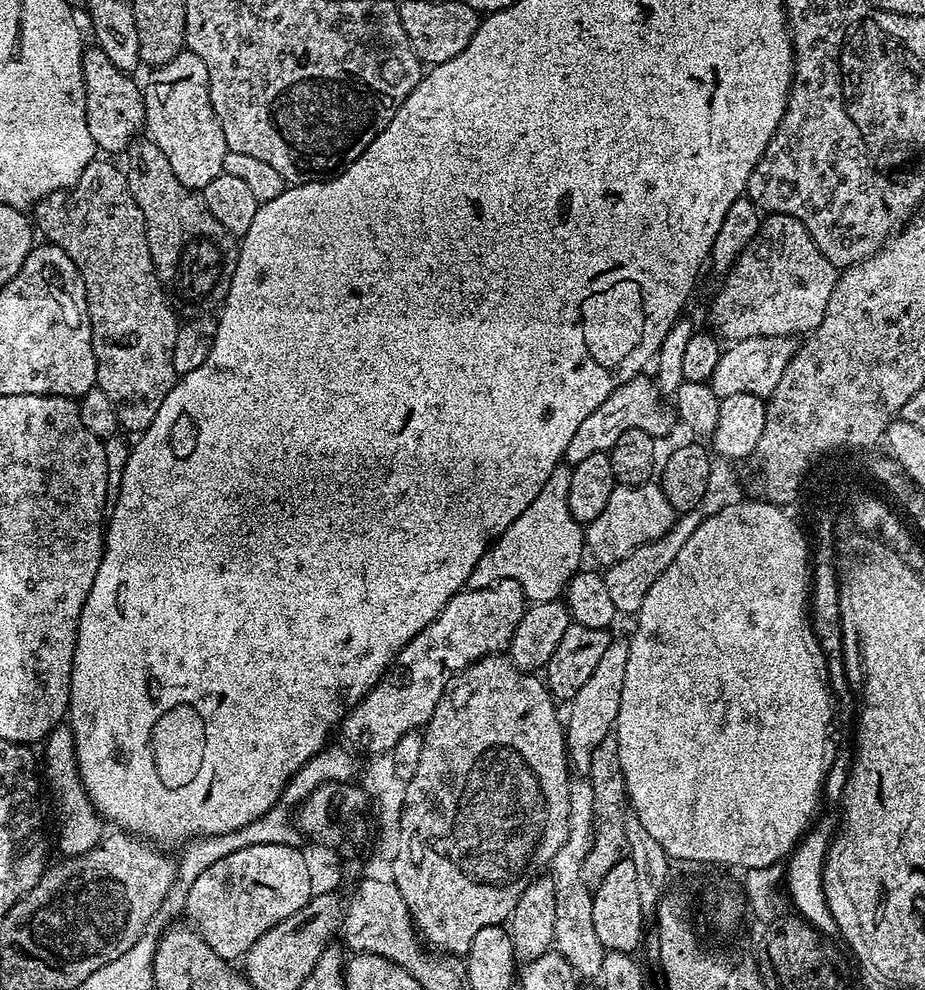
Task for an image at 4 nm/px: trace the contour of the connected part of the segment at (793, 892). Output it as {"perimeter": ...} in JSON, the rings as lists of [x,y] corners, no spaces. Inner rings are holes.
{"perimeter":[[[817,815],[813,825],[801,836],[796,847],[786,857],[784,882],[786,895],[791,907],[806,922],[812,922],[814,928],[827,938],[840,936],[840,928],[834,922],[834,914],[830,914],[830,906],[826,902],[824,893],[824,863],[828,857],[828,847],[832,844],[832,837],[838,827],[835,815]]]}

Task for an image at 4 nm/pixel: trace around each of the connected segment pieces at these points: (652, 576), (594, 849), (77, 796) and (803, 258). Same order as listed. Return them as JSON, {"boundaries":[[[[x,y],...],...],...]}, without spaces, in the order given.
{"boundaries":[[[[696,510],[677,515],[676,521],[670,526],[670,530],[666,530],[666,534],[662,534],[662,538],[654,538],[654,542],[638,545],[633,552],[626,554],[626,558],[622,558],[622,562],[614,562],[603,569],[602,575],[606,582],[606,590],[610,593],[617,613],[639,612],[642,598],[646,598],[646,590],[650,590],[650,586],[658,582],[662,570],[666,570],[666,566],[674,562],[675,556],[682,551],[682,546],[686,546],[690,534],[698,530],[701,519],[701,513]]],[[[615,735],[607,736],[598,746],[598,750],[594,750],[586,779],[594,790],[594,822],[592,823],[590,854],[586,854],[586,862],[582,862],[582,882],[586,882],[589,889],[595,890],[602,882],[602,878],[606,878],[607,872],[619,860],[625,859],[630,852],[624,825],[626,815],[624,775],[618,762],[618,742]]],[[[57,726],[48,733],[43,741],[44,760],[42,756],[42,772],[49,776],[46,788],[52,791],[56,799],[56,820],[60,823],[60,848],[65,857],[80,856],[86,850],[99,844],[106,832],[106,824],[97,808],[92,805],[86,790],[80,781],[80,772],[76,768],[76,747],[71,727]]],[[[765,215],[756,245],[739,255],[734,265],[723,277],[724,285],[712,300],[708,316],[712,319],[711,331],[721,341],[733,342],[754,337],[799,336],[811,333],[825,316],[830,294],[836,285],[838,270],[821,254],[817,244],[801,223],[789,216]]]]}

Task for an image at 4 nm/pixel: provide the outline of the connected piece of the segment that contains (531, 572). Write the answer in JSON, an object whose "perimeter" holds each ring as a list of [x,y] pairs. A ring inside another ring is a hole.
{"perimeter":[[[561,464],[551,472],[538,497],[489,545],[471,571],[467,587],[486,589],[498,581],[517,581],[531,603],[557,599],[581,567],[586,538],[583,527],[570,514],[572,468]]]}

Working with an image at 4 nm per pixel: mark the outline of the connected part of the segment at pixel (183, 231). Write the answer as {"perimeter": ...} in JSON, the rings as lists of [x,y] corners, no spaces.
{"perimeter":[[[134,142],[128,147],[126,175],[130,194],[142,210],[150,258],[160,284],[177,317],[191,318],[215,313],[228,297],[230,282],[238,266],[240,246],[237,237],[226,230],[207,208],[199,191],[182,186],[170,170],[162,150],[151,142]]]}

